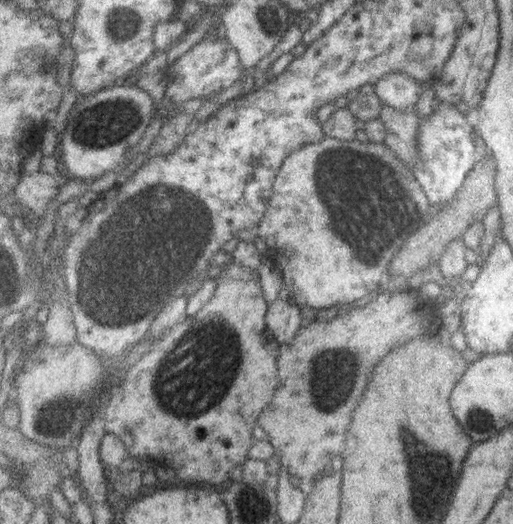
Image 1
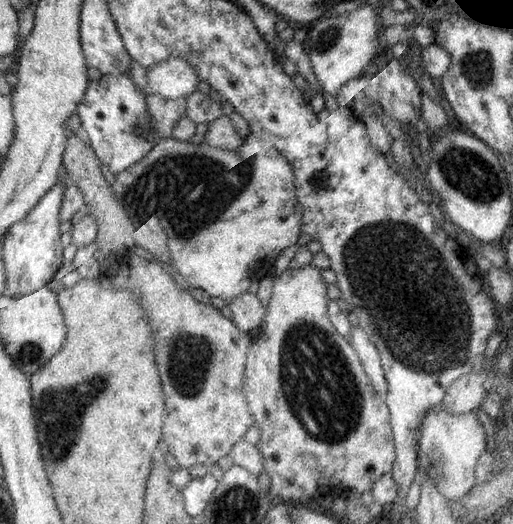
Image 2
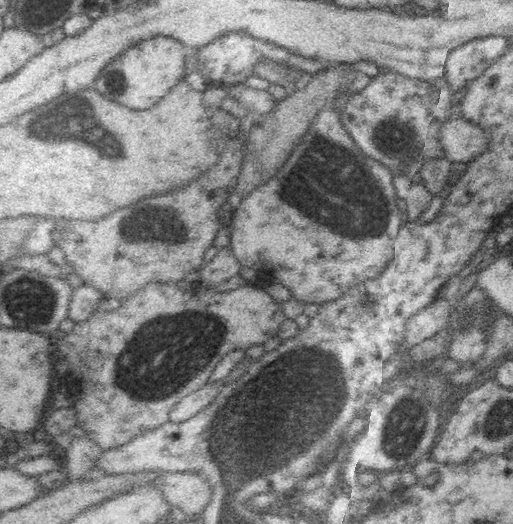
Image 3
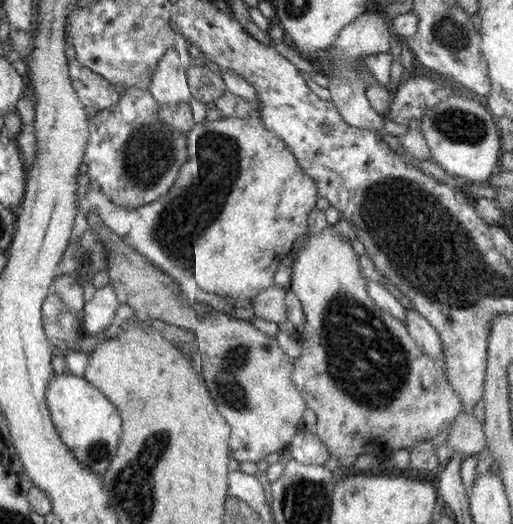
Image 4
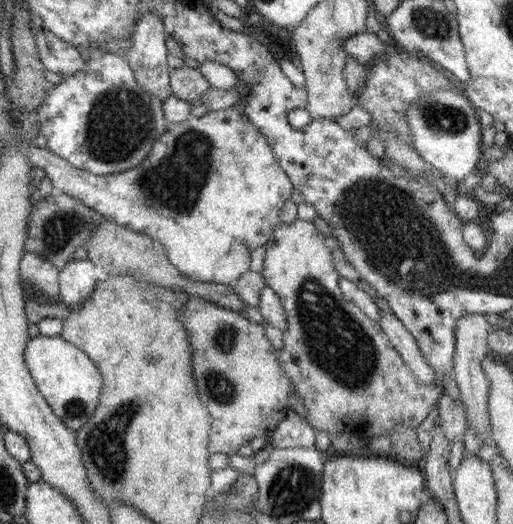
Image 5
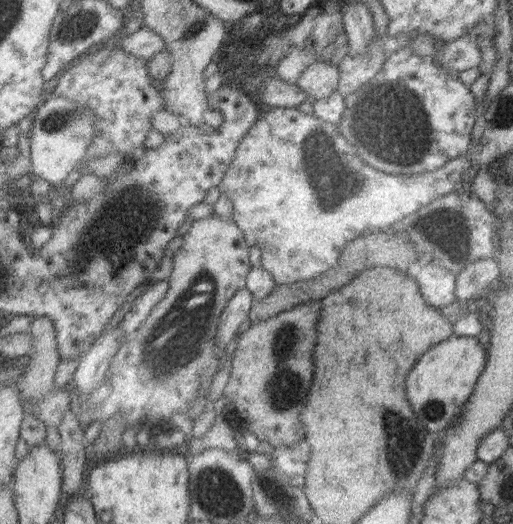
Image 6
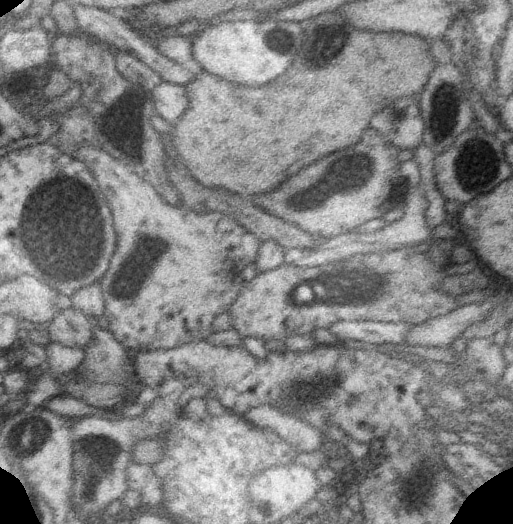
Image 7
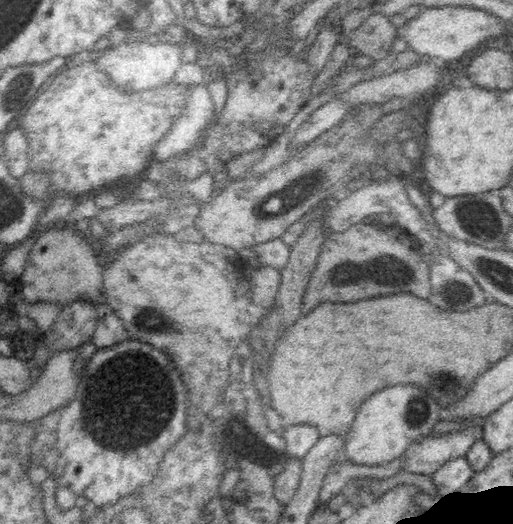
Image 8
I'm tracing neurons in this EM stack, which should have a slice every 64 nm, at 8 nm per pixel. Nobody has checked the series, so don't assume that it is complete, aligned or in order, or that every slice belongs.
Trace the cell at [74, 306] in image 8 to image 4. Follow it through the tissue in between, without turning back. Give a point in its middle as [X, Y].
[203, 85]

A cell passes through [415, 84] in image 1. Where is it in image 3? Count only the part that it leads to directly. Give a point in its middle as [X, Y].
[461, 142]

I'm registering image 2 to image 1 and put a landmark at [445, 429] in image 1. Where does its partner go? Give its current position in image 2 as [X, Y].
[55, 370]

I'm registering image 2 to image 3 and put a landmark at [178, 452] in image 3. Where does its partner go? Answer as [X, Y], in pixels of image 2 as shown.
[419, 399]

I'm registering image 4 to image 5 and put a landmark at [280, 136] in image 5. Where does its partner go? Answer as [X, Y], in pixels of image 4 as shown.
[308, 143]

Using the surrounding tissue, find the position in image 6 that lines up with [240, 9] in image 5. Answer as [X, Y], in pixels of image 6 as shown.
[272, 9]

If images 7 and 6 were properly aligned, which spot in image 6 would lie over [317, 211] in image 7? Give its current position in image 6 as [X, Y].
[263, 347]

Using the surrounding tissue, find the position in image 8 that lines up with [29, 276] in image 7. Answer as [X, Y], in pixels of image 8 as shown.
[74, 399]

